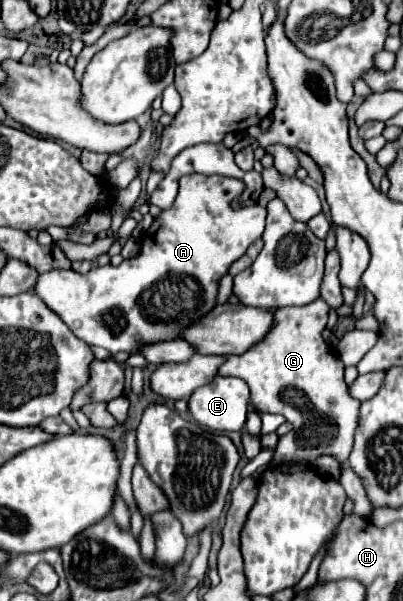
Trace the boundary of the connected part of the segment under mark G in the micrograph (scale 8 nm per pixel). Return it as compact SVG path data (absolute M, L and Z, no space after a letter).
M324 299L300 309L278 309L276 329L272 329L272 333L268 333L268 337L264 337L260 345L254 345L252 349L248 349L248 353L242 353L240 357L226 357L226 361L218 367L220 377L240 377L248 383L252 391L250 405L256 413L280 413L292 425L292 431L280 437L272 457L272 465L294 461L312 463L320 455L334 455L340 463L346 463L348 453L352 451L360 401L350 397L348 385L344 383L344 365L340 359L336 359L336 353L322 339L322 331L326 329L328 321L328 311L330 305Z

